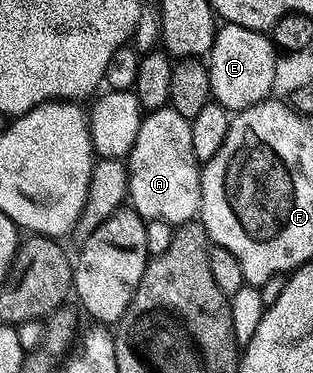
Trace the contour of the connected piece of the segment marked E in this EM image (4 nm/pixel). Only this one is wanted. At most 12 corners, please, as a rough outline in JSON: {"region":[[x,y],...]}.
{"region":[[221,24],[206,58],[211,98],[230,113],[267,100],[271,38]]}

